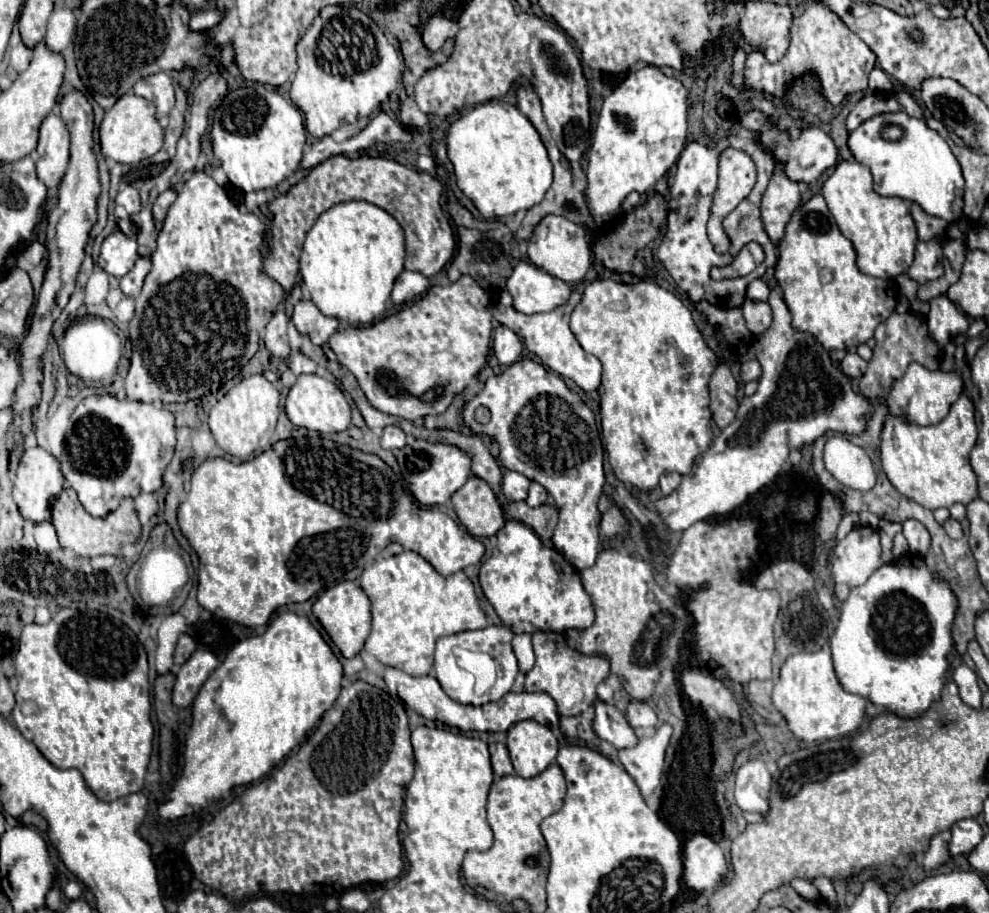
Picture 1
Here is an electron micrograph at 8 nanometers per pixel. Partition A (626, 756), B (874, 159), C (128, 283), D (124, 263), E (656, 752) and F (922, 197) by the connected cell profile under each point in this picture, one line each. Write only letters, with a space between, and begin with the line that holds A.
A E
B F
C
D

